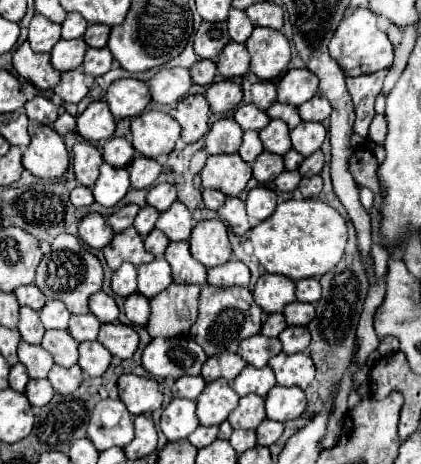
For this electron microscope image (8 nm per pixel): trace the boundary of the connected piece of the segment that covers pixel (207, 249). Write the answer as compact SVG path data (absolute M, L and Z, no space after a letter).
M202 220L194 226L190 236L190 252L206 268L222 266L232 256L228 228L222 220Z

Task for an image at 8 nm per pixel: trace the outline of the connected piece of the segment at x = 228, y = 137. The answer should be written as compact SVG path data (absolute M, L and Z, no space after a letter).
M220 118L212 124L206 134L206 152L208 154L232 154L238 152L242 144L242 128L232 118Z

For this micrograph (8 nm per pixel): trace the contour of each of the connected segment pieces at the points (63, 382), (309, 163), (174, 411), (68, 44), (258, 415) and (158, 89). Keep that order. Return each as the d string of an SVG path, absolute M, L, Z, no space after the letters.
M54 364L50 374L48 374L48 380L50 380L54 392L58 392L58 394L70 394L70 392L74 392L80 386L80 382L82 382L82 370L80 370L78 364L74 364L70 368Z
M318 150L318 152L314 152L312 156L304 158L304 162L300 164L300 168L298 168L298 170L300 170L302 178L310 178L310 176L320 174L322 166L324 166L324 154Z
M174 398L164 410L160 420L160 430L170 442L188 438L198 428L198 416L196 416L196 402Z
M78 38L78 40L60 40L50 52L52 54L52 66L60 72L68 72L68 70L78 68L84 60L86 48L88 46L82 38Z
M244 396L240 398L238 408L228 416L228 422L234 430L256 430L258 424L266 418L264 414L264 398L262 396Z
M162 68L150 82L152 100L160 104L174 104L188 94L190 86L192 78L186 68Z

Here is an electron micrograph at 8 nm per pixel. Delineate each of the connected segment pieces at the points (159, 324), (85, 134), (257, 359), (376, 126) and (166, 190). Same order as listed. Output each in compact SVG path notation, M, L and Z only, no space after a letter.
M172 282L164 292L150 300L152 316L148 320L148 334L152 338L174 338L186 334L198 318L198 284Z
M98 100L90 104L80 116L78 116L78 134L88 142L98 142L102 138L110 138L114 134L116 120L108 110L108 104L104 100Z
M256 334L252 338L246 338L242 340L240 348L238 348L238 354L252 366L256 368L262 368L268 364L268 360L276 354L280 354L282 348L280 348L280 340L278 338L268 338L268 336L262 336L262 334Z
M378 116L372 120L370 124L370 132L368 132L368 142L376 144L376 146L384 146L386 142L386 118Z
M174 184L152 186L146 196L146 202L154 206L158 212L164 212L166 208L170 208L172 202L176 202L176 186Z

